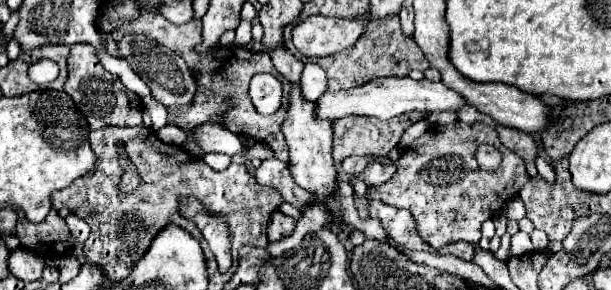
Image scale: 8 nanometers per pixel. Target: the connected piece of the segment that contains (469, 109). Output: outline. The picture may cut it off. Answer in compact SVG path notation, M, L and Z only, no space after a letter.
M465 105L459 110L457 119L467 124L482 122L494 129L497 126L497 123L489 115L479 112L474 106L470 105Z

